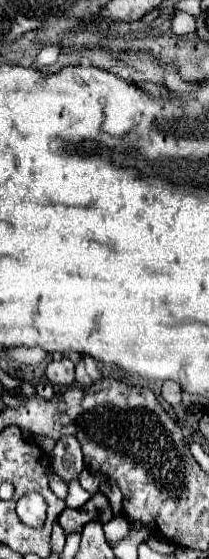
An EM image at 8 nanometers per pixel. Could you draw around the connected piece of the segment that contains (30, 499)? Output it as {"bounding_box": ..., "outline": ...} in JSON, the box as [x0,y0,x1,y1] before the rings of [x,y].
{"bounding_box":[17,493,47,529],"outline":[[[27,493],[17,503],[17,515],[19,515],[19,519],[25,525],[35,527],[35,529],[39,529],[45,523],[45,509],[47,509],[45,499],[39,493]]]}

